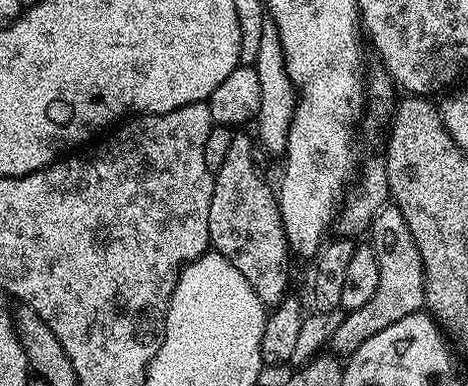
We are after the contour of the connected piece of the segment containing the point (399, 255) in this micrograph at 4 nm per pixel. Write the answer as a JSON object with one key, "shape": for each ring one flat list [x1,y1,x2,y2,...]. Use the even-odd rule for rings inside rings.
{"shape":[[389,203,378,211,370,226,370,244,378,259,378,291,374,291,374,299,366,303,366,307,351,310,342,323,338,323,338,331,333,335,330,349,333,354,347,359,352,356,366,339,378,335,378,331,386,331,390,323,398,323,398,319,406,319,406,315,418,313,424,309,424,264,422,255,418,253,418,243,414,243,414,235,410,235,410,227,406,227,406,219,402,219,402,211,396,204]]}

